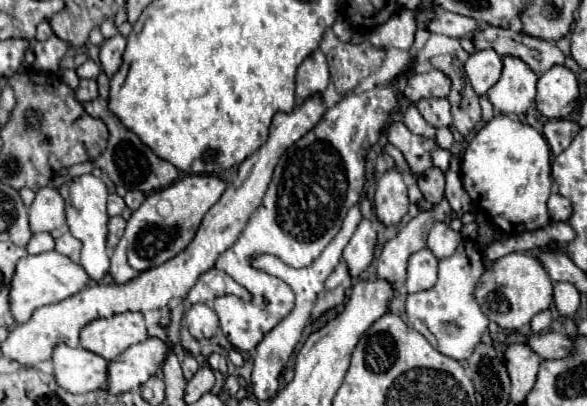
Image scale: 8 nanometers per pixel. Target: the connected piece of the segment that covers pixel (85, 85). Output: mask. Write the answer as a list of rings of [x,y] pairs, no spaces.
[[[81,80],[77,92],[75,92],[79,102],[87,102],[87,100],[95,100],[97,94],[97,80]]]

